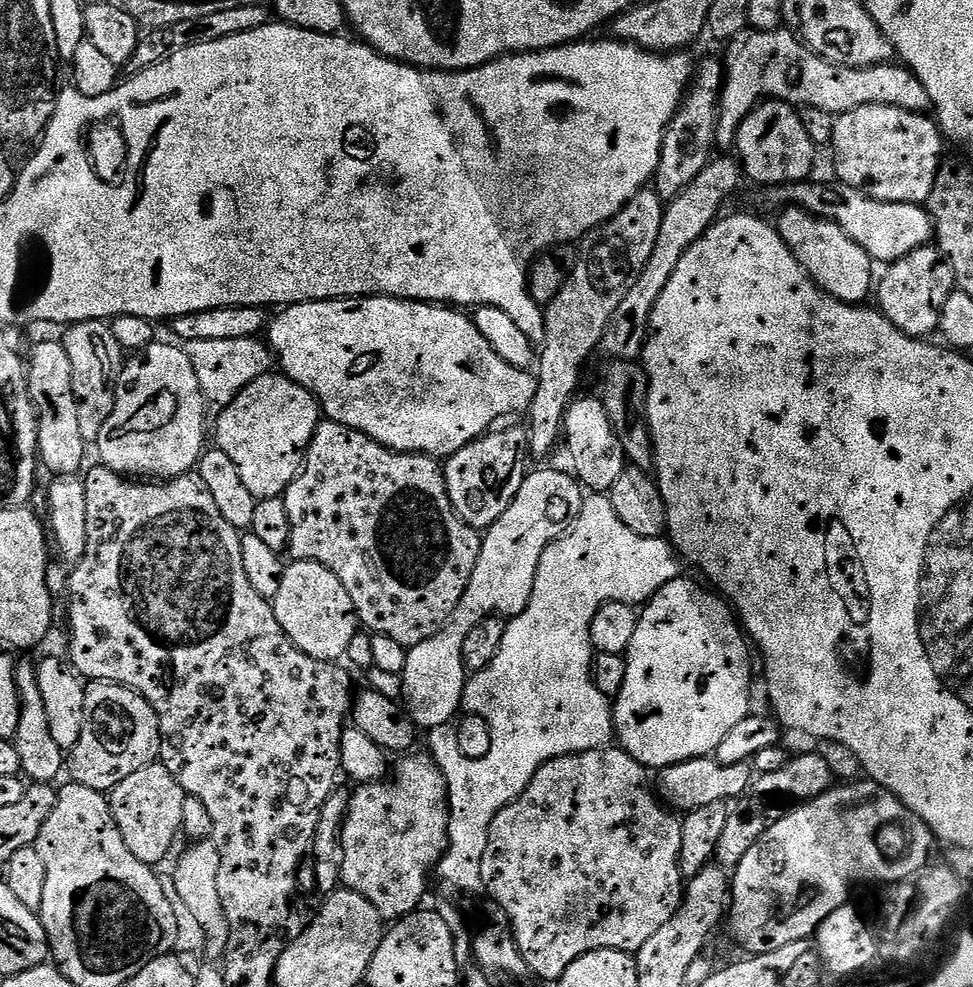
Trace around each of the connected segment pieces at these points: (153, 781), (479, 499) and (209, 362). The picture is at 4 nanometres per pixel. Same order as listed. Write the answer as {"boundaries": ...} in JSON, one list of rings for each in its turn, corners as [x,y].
{"boundaries":[[[[157,762],[138,770],[138,774],[130,774],[110,793],[110,803],[114,822],[126,842],[130,846],[130,854],[138,858],[138,862],[159,866],[168,856],[168,851],[176,844],[176,835],[181,835],[182,806],[186,793],[182,786],[166,770],[163,763]]],[[[523,423],[504,427],[493,427],[474,442],[462,446],[462,450],[447,457],[442,464],[446,494],[450,494],[458,518],[477,530],[494,526],[494,522],[506,514],[506,506],[514,502],[514,494],[518,494],[518,486],[522,486],[526,475],[520,452],[528,452],[527,427]]],[[[260,338],[216,339],[207,342],[190,342],[183,345],[184,352],[191,358],[194,374],[198,374],[198,386],[205,401],[216,410],[223,410],[234,402],[234,398],[250,382],[260,376],[269,375],[274,368],[274,357],[271,348]]]]}

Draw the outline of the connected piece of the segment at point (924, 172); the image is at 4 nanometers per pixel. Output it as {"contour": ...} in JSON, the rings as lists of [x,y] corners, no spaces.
{"contour":[[[871,104],[858,110],[841,112],[836,116],[834,138],[830,145],[832,156],[836,159],[835,179],[875,200],[924,206],[930,198],[930,190],[934,190],[934,178],[938,178],[938,170],[945,159],[944,144],[945,137],[935,119],[928,114],[907,112],[885,104]]]}

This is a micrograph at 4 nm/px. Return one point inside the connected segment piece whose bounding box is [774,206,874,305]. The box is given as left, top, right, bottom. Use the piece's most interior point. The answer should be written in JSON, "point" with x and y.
{"point":[834,262]}

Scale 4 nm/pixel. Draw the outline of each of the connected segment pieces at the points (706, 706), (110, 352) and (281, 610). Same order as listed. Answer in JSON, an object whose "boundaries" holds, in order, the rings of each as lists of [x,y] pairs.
{"boundaries":[[[[677,578],[666,582],[666,586],[662,586],[662,590],[658,590],[648,599],[647,604],[639,609],[634,626],[634,638],[630,638],[630,646],[624,656],[626,682],[622,682],[622,690],[614,698],[612,718],[615,739],[619,747],[630,753],[638,763],[643,764],[649,770],[669,768],[678,762],[711,757],[715,753],[718,742],[722,742],[722,738],[726,738],[726,734],[734,730],[734,726],[738,726],[742,718],[750,715],[751,708],[748,707],[752,704],[752,660],[748,657],[750,644],[742,631],[742,625],[734,615],[733,609],[715,591],[707,592],[702,585],[684,579]]],[[[87,320],[81,324],[69,324],[63,329],[63,332],[62,343],[66,355],[70,357],[74,398],[78,402],[78,427],[85,442],[94,442],[98,438],[98,434],[102,434],[102,426],[106,426],[106,422],[114,410],[116,387],[118,386],[120,371],[124,369],[126,349],[118,342],[118,338],[114,338],[111,327],[102,320]]],[[[292,560],[285,567],[282,586],[278,586],[278,594],[270,603],[282,630],[298,650],[310,654],[310,658],[329,662],[347,657],[350,642],[354,642],[358,631],[354,602],[350,602],[346,586],[326,566],[313,560]]]]}

